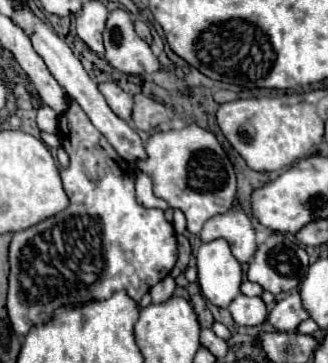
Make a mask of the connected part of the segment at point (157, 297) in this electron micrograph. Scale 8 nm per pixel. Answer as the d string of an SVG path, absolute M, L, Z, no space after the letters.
M171 276L163 278L161 282L157 282L157 284L151 288L153 302L165 302L173 292L175 292L175 280L173 280Z

